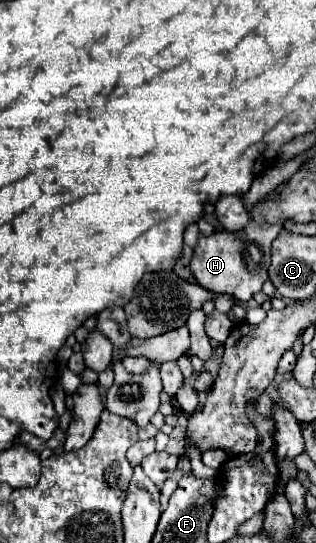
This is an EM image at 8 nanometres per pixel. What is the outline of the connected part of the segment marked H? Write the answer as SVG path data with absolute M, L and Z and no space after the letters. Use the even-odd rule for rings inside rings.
M249 225L239 233L217 231L209 237L199 235L199 243L191 259L191 271L197 283L209 291L235 297L237 301L249 301L267 281L267 269L271 265L271 243L279 231L279 225Z

